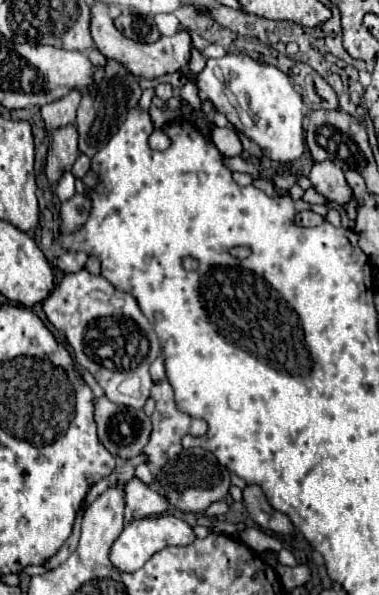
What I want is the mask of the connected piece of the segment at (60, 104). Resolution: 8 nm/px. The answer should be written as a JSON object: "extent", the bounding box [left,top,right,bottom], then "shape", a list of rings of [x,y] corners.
{"extent":[41,89,81,131],"shape":[[[73,89],[69,95],[53,101],[53,103],[43,105],[41,107],[41,117],[45,121],[45,127],[49,131],[53,131],[57,127],[75,123],[75,111],[79,107],[79,101],[81,101],[81,91]]]}

